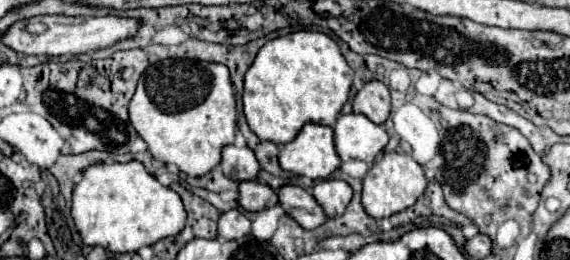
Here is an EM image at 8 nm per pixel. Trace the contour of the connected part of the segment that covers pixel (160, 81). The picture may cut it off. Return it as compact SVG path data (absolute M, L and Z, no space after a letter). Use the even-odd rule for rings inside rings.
M165 59L145 69L139 79L137 91L129 103L129 121L147 143L153 159L169 165L177 165L189 177L201 177L209 173L221 161L221 149L231 145L237 131L237 105L229 69L219 63L203 63L189 59Z

